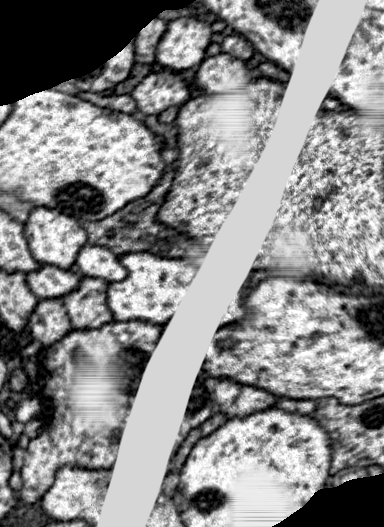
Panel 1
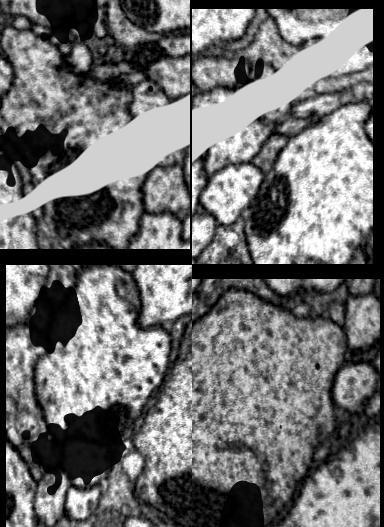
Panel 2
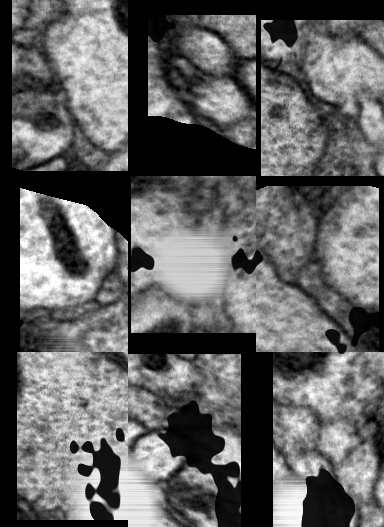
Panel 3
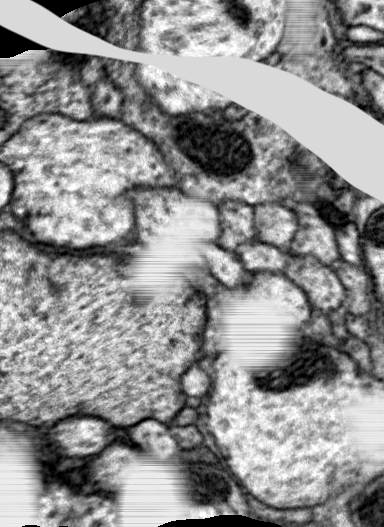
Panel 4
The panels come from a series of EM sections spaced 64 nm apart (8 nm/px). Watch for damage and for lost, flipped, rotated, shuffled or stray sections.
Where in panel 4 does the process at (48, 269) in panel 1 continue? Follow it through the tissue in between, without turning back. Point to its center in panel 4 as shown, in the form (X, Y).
(255, 255)

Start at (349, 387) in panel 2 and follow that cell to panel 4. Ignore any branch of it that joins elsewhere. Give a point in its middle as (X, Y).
(78, 437)

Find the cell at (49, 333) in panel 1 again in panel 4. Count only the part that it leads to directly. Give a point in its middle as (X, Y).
(273, 223)

